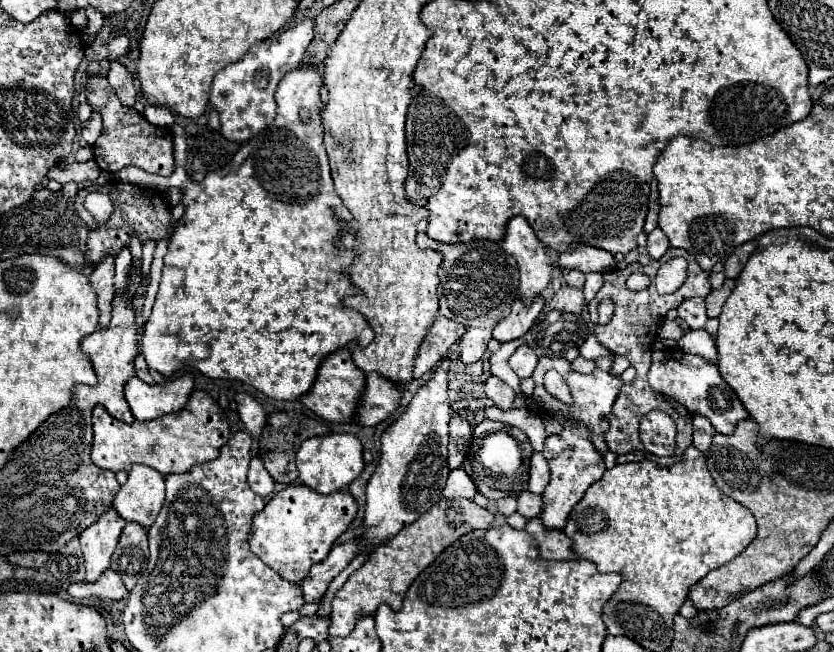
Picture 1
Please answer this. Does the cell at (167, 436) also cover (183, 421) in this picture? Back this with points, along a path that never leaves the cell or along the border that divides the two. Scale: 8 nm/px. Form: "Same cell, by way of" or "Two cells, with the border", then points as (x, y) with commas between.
Same cell, by way of (175, 429)

